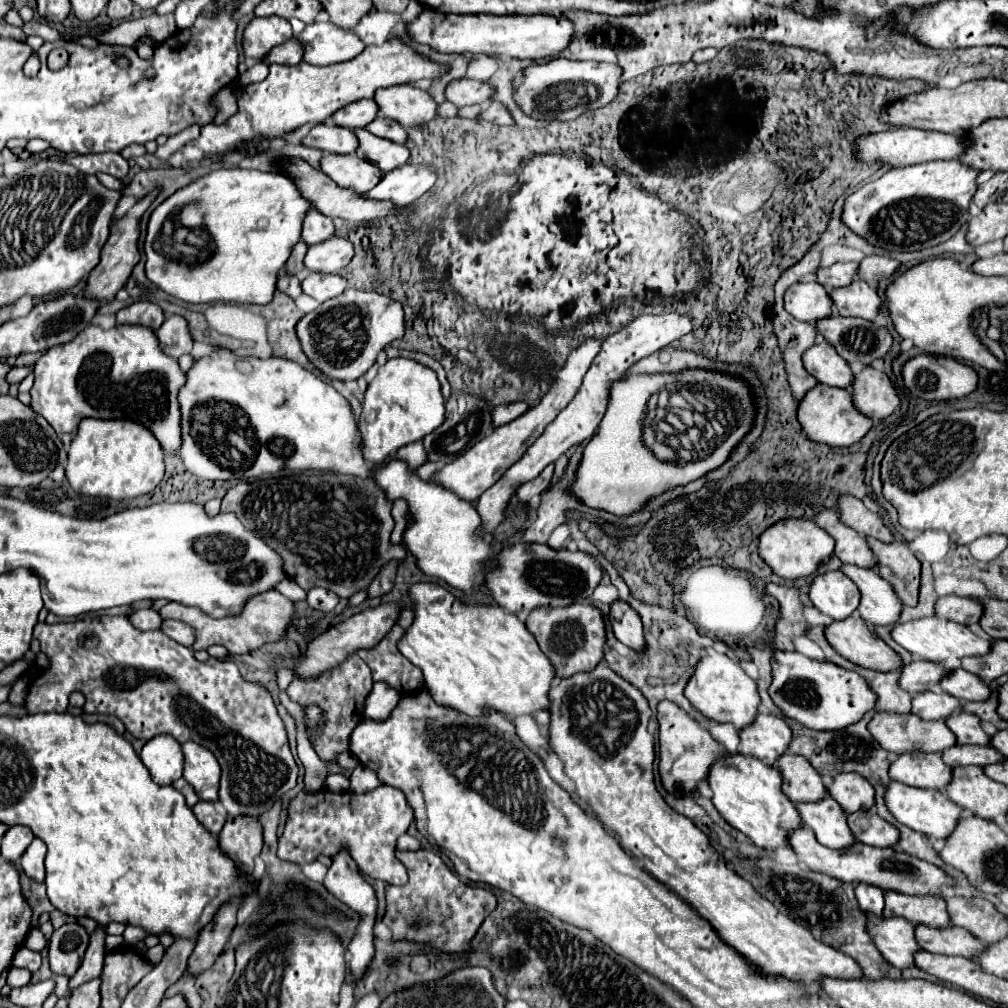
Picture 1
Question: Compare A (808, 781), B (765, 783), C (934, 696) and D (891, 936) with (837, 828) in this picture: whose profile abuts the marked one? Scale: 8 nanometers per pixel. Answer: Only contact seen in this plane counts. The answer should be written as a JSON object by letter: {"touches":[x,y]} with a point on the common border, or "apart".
{"A":{"touches":[812,802]},"B":{"touches":[797,813]},"C":"apart","D":"apart"}

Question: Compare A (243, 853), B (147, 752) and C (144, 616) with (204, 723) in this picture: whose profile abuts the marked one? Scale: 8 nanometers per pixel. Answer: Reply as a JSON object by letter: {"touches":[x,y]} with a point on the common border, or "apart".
{"A":{"touches":[242,815]},"B":{"touches":[167,735]},"C":{"touches":[137,628]}}

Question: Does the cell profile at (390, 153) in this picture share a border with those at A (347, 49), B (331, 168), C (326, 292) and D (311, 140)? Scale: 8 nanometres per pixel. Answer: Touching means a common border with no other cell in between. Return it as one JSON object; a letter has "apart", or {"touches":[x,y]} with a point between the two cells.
{"A":"apart","B":{"touches":[369,161]},"C":"apart","D":{"touches":[357,139]}}

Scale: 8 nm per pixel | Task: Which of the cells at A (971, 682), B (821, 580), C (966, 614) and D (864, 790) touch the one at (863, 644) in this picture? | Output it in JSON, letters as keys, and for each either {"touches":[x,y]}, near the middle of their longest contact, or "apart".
{"A":"apart","B":{"touches":[842,619]},"C":"apart","D":"apart"}

